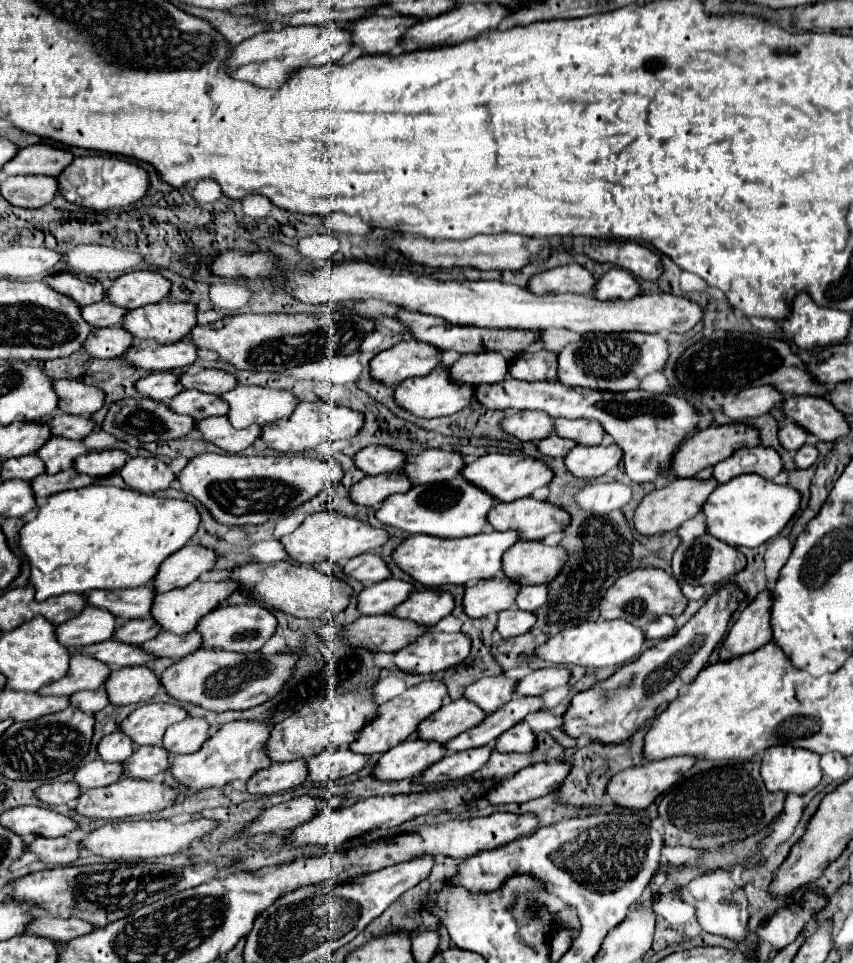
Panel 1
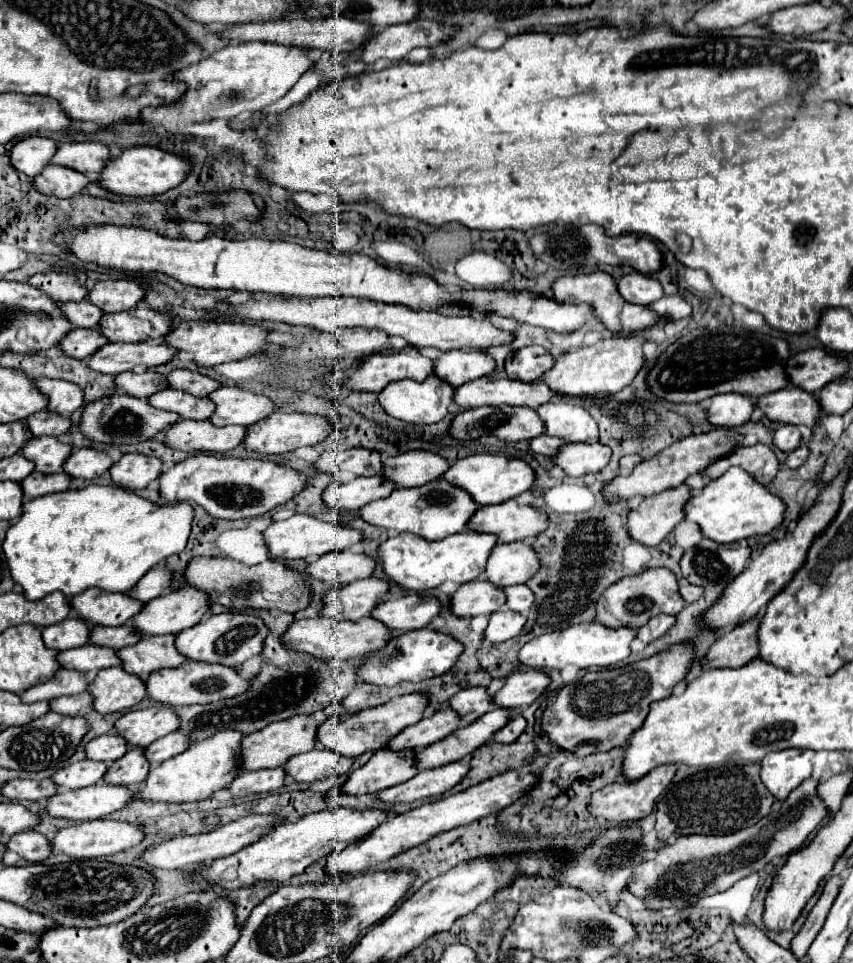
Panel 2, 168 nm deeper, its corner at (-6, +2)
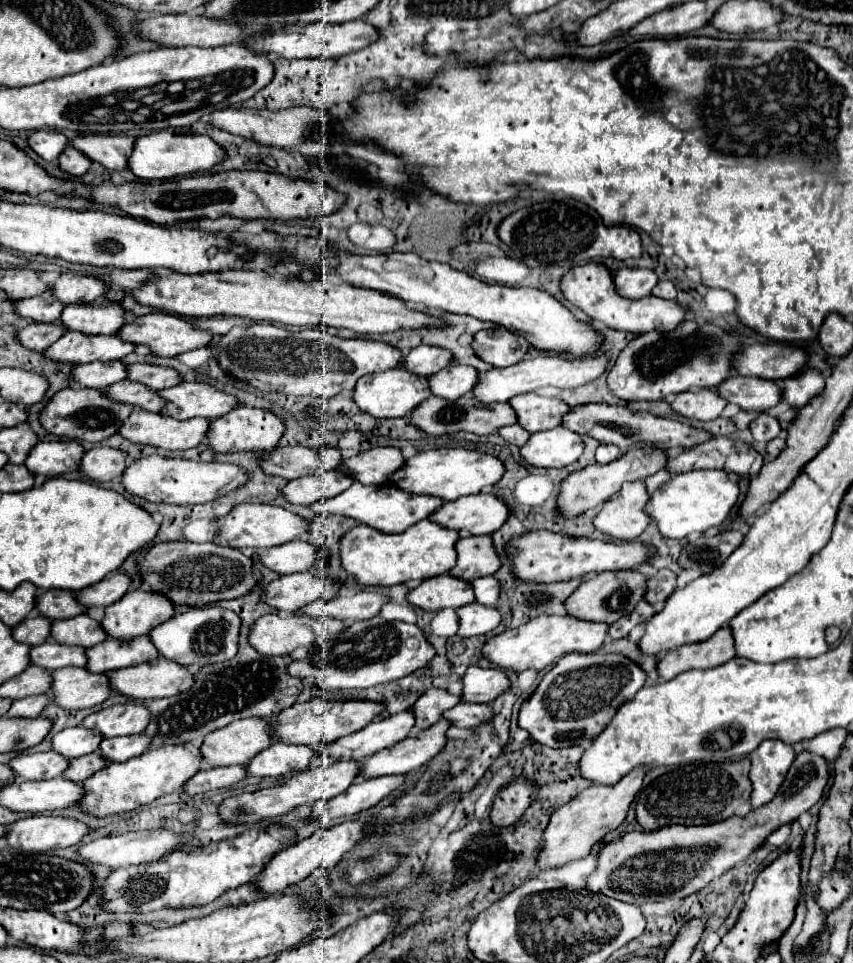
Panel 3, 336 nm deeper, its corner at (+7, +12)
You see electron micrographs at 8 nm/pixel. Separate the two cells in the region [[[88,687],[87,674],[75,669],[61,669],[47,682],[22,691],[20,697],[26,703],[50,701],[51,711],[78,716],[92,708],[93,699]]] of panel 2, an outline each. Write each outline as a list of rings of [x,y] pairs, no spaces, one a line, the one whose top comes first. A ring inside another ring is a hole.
[[[61,669],[47,682],[22,691],[20,697],[21,701],[26,703],[50,701],[59,696],[80,694],[80,692],[88,691],[88,687],[87,674],[75,669]]]
[[[90,691],[80,694],[59,696],[50,700],[51,711],[65,714],[65,716],[78,716],[82,711],[92,708],[92,695]]]

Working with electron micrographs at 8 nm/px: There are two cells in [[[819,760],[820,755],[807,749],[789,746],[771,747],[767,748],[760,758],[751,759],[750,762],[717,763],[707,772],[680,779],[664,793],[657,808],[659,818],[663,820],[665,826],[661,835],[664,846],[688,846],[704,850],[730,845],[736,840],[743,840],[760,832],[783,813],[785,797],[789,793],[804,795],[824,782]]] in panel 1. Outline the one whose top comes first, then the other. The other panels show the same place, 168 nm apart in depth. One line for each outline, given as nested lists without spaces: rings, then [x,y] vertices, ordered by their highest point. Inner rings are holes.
[[[789,746],[771,747],[760,756],[760,776],[768,792],[786,792],[804,795],[824,782],[820,768],[820,755],[807,749]]]
[[[760,758],[750,762],[717,763],[707,772],[682,778],[668,789],[659,802],[657,812],[663,820],[664,833],[661,835],[664,846],[688,846],[689,848],[708,849],[730,845],[736,840],[743,840],[760,832],[783,813],[786,792],[768,792],[760,776]]]

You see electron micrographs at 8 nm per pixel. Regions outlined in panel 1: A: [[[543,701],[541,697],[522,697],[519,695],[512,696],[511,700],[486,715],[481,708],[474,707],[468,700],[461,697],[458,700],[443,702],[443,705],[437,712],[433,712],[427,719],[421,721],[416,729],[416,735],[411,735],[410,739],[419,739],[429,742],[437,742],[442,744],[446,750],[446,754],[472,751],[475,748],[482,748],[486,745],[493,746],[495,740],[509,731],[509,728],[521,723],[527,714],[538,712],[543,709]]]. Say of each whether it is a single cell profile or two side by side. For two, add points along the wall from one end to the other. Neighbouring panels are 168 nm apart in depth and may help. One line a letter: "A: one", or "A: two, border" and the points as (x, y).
A: two, border (486, 715), (479, 723), (448, 739), (442, 745)

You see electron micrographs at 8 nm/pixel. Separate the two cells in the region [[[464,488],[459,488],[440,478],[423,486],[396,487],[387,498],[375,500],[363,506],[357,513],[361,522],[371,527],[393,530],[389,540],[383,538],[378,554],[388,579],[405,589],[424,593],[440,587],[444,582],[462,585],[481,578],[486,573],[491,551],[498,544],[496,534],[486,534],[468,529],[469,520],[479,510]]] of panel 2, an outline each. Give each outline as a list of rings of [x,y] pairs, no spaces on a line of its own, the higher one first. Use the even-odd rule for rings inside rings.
[[[442,477],[423,486],[396,487],[387,498],[370,502],[357,513],[361,522],[368,523],[373,528],[379,526],[393,530],[389,533],[412,533],[426,541],[438,541],[468,529],[469,520],[479,508],[480,504],[464,488],[459,488]]]
[[[466,529],[443,540],[426,541],[418,534],[393,533],[389,540],[383,538],[378,546],[378,554],[388,579],[394,580],[405,589],[424,593],[440,587],[444,582],[459,582],[462,585],[481,578],[486,573],[491,551],[498,544],[496,534],[486,534]]]

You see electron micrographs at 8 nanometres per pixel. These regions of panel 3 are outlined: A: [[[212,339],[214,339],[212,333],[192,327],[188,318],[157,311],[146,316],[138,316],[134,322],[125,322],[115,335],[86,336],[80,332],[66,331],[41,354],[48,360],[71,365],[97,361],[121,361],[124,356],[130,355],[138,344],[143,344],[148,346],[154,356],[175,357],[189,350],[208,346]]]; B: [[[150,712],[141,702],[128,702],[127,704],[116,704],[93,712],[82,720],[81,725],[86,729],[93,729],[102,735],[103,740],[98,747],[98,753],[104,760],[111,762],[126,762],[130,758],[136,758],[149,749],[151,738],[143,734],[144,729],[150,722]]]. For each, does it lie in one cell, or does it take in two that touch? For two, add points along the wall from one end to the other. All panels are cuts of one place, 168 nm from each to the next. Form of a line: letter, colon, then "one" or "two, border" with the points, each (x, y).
A: two, border (114, 335), (125, 341), (136, 345)
B: two, border (142, 733), (122, 735), (103, 738)

